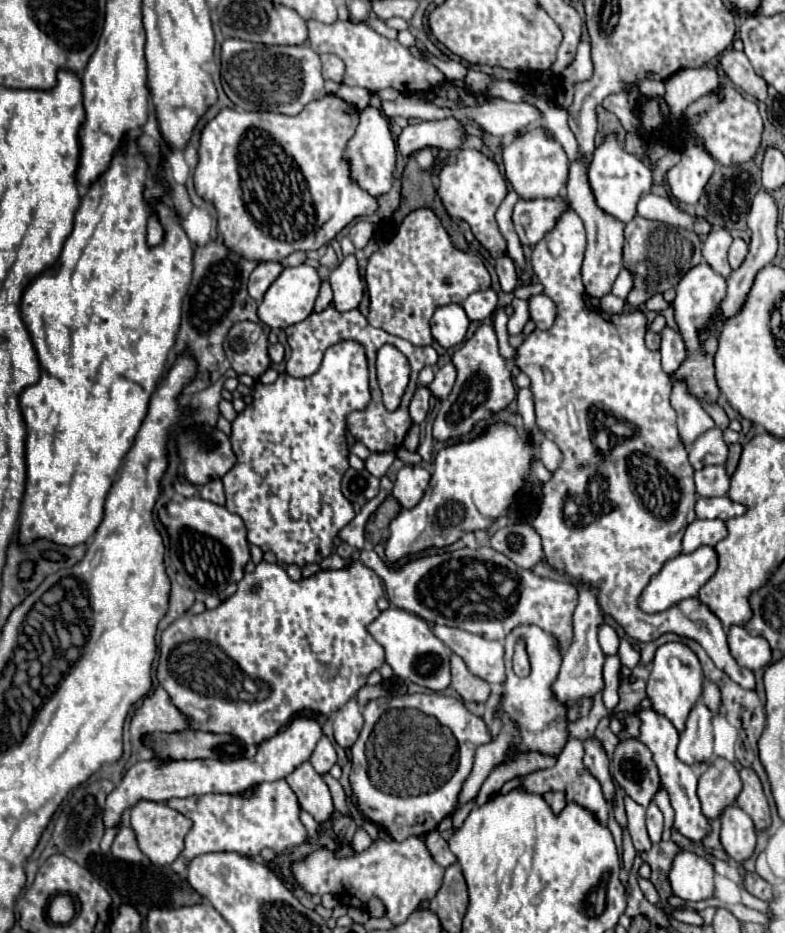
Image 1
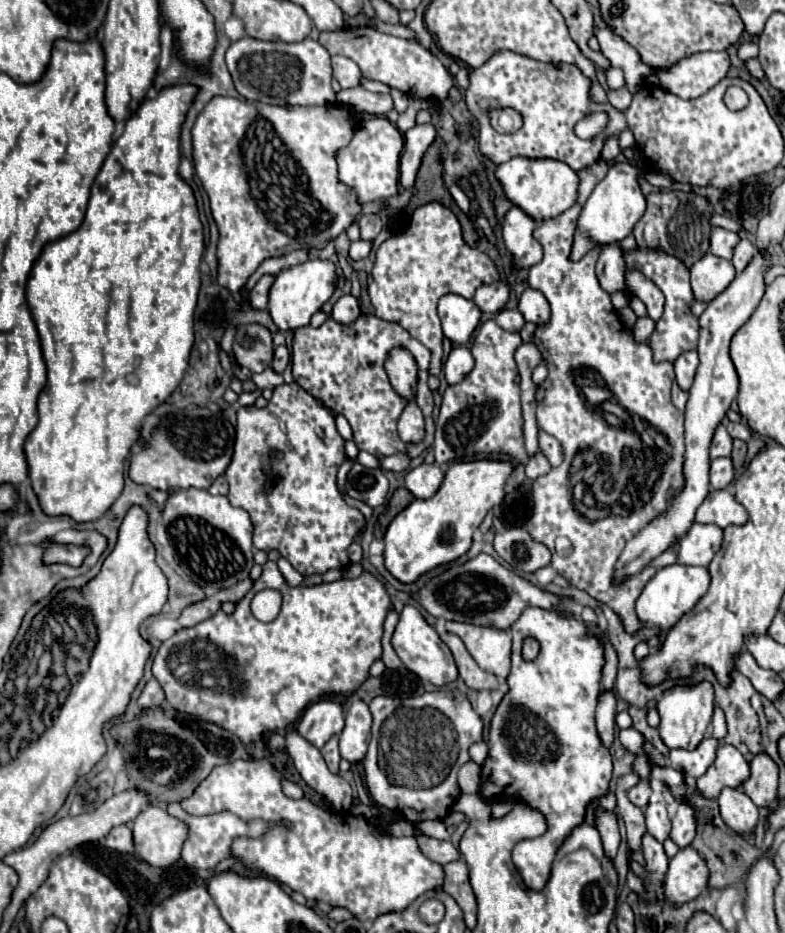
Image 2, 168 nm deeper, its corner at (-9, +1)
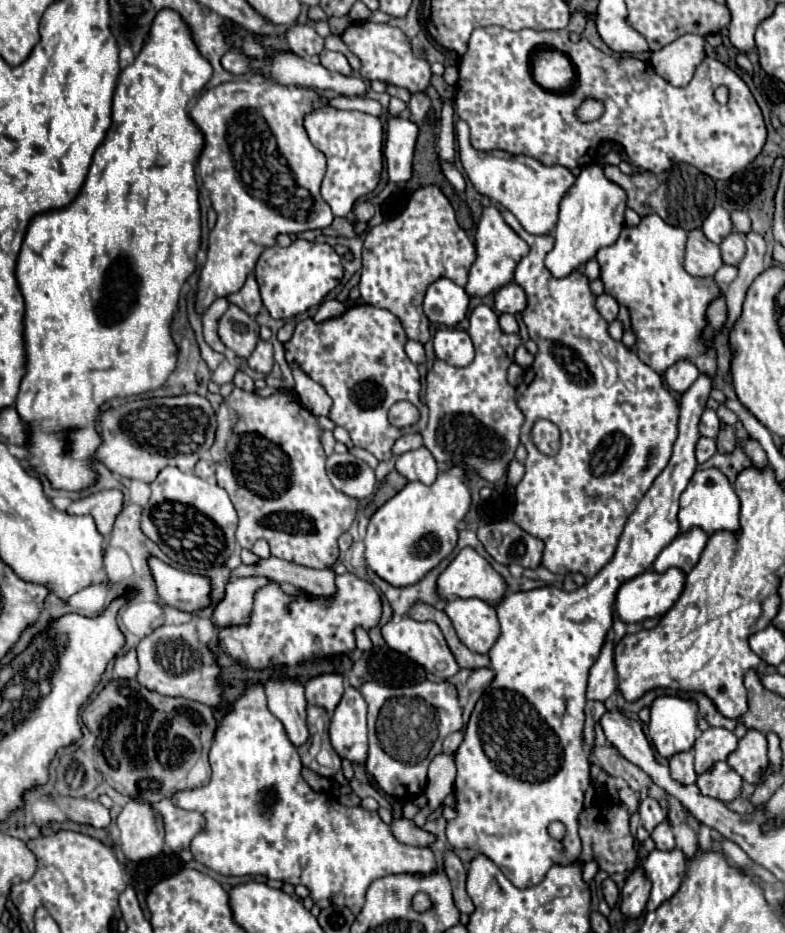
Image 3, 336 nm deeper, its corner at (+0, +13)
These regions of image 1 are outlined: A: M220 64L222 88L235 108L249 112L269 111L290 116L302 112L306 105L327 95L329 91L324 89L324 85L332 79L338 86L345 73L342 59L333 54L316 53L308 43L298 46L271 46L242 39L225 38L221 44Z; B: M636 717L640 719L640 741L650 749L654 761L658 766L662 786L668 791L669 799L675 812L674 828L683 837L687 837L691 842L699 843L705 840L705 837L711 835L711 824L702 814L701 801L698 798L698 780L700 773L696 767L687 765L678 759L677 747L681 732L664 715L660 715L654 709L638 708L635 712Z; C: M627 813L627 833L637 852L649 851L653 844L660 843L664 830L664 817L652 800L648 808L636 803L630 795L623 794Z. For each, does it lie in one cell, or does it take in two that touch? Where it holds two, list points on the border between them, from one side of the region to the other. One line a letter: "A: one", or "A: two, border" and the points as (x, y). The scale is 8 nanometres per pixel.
A: two, border (319, 54), (322, 75), (327, 81)
B: one
C: two, border (647, 808), (645, 825), (649, 840), (653, 843)

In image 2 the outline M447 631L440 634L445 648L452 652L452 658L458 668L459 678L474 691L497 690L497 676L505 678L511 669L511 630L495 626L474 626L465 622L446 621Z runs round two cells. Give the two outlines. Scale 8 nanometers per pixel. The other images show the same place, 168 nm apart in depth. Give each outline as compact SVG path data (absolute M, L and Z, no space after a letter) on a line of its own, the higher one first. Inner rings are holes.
M446 621L446 629L457 634L479 668L505 678L511 669L511 630L495 626L474 626L465 622Z
M444 631L440 634L440 638L444 642L445 648L452 652L459 678L463 679L465 685L474 691L497 690L497 686L499 686L497 676L479 668L479 664L473 660L467 647L463 644L463 640L457 634Z

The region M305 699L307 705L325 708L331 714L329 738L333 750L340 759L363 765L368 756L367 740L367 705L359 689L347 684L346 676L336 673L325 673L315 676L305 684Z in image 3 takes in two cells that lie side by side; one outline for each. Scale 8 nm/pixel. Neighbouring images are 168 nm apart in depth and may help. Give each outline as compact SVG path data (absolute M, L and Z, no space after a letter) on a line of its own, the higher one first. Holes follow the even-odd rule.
M325 673L311 678L305 684L307 705L325 708L332 715L342 699L346 684L346 676L336 673Z
M346 684L342 699L331 715L329 738L333 750L340 759L363 765L368 756L369 743L367 740L367 705L359 689Z

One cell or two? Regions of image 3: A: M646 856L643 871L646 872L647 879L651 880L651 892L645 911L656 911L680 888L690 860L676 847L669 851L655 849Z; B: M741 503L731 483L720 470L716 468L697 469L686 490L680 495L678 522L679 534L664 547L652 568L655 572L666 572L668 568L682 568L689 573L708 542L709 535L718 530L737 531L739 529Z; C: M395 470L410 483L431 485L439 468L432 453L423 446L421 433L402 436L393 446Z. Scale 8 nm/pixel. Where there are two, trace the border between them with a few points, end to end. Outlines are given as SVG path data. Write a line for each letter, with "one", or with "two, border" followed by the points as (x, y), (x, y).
A: one
B: two, border (679, 533), (686, 531), (690, 527), (698, 526), (709, 534)
C: two, border (422, 446), (404, 451), (394, 458)

